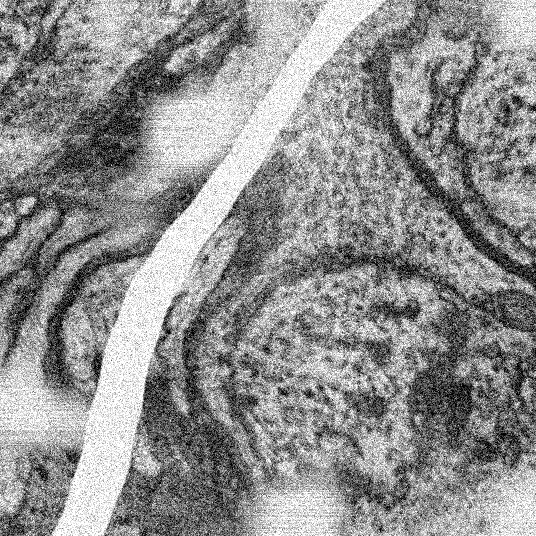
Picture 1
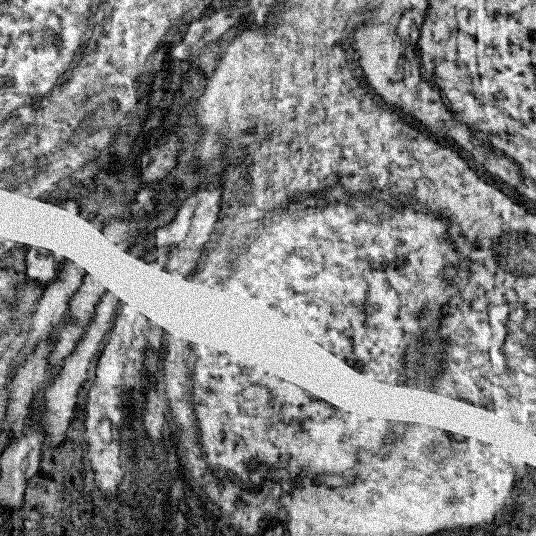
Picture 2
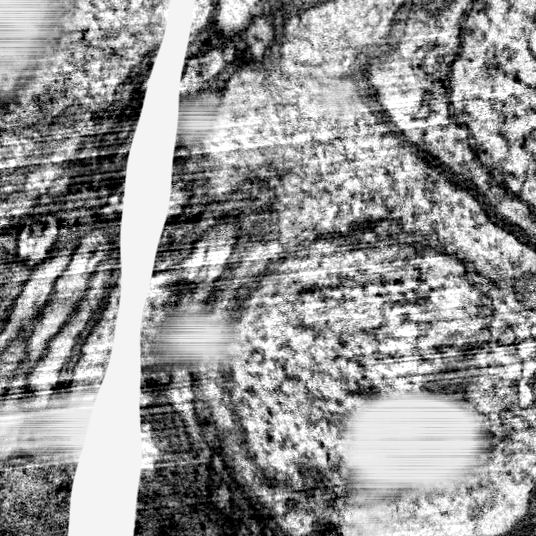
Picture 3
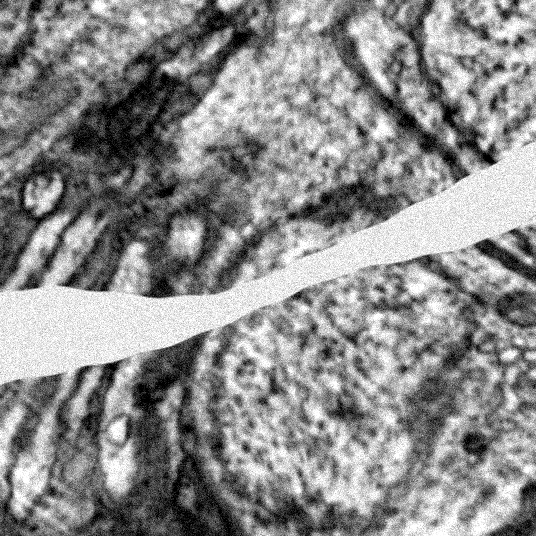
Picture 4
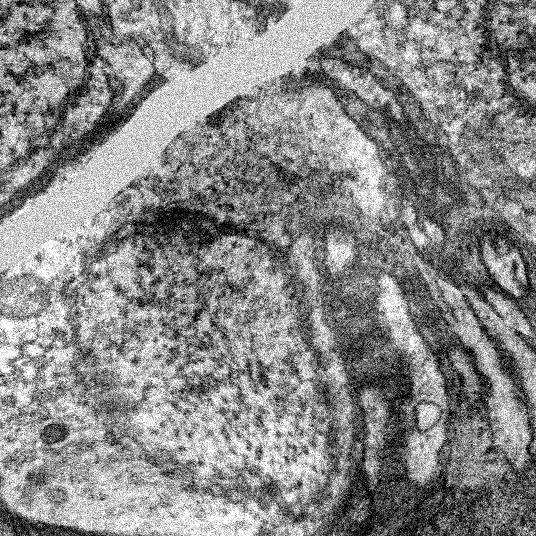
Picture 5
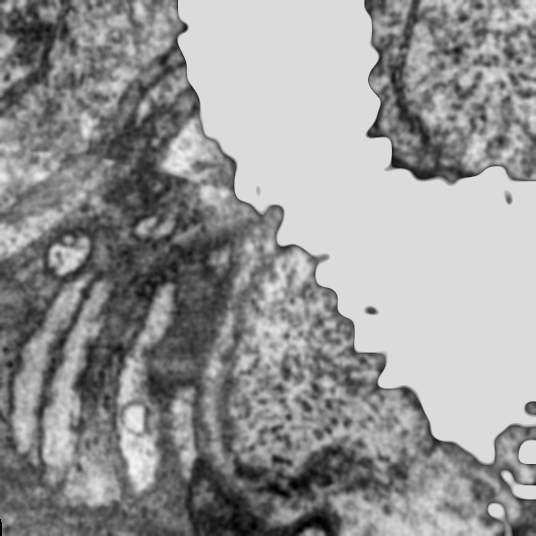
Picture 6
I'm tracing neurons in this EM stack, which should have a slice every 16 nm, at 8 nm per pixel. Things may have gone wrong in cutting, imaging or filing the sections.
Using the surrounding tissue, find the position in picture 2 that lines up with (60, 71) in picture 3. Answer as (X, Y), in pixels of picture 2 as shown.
(98, 72)

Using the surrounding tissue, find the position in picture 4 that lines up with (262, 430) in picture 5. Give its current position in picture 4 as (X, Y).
(291, 448)

